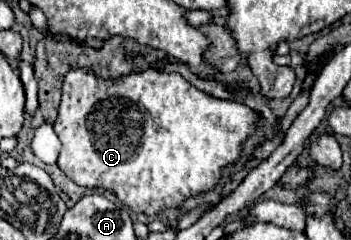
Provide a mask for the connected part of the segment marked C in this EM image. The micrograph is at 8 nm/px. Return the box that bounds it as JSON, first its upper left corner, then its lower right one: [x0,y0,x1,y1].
[54,69,258,215]

